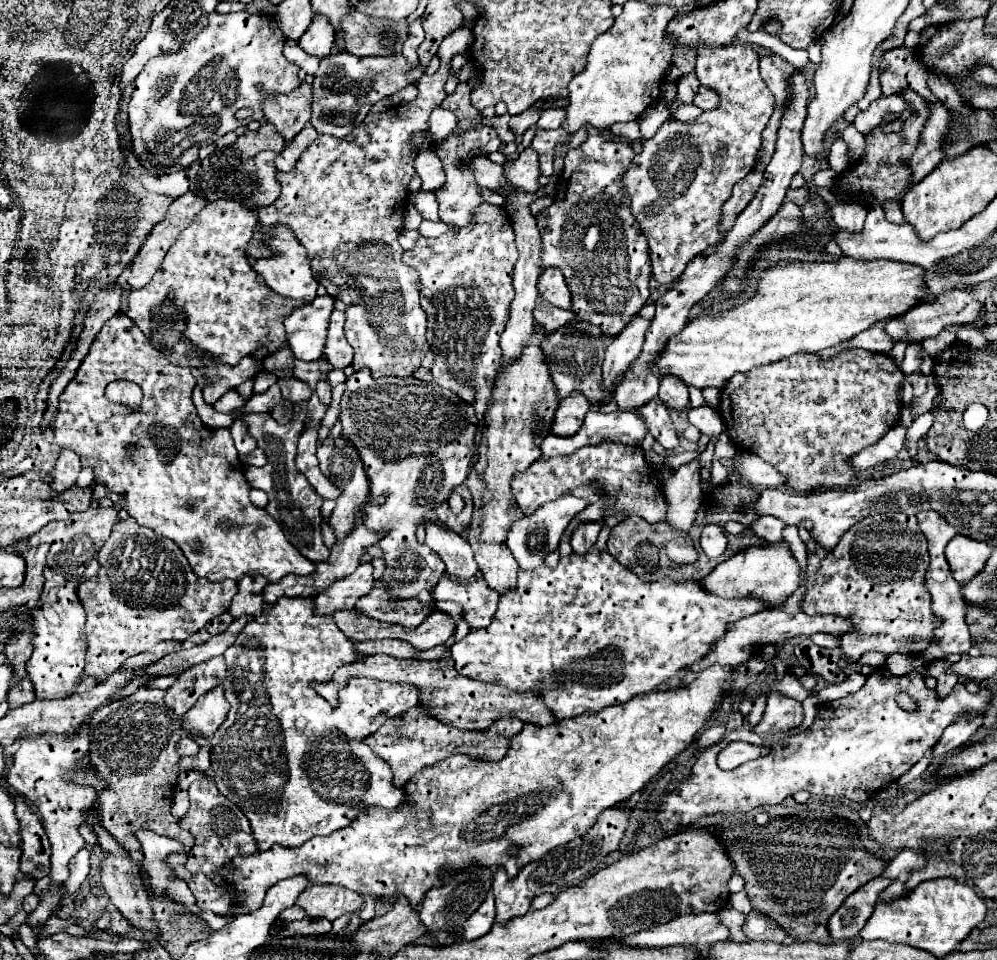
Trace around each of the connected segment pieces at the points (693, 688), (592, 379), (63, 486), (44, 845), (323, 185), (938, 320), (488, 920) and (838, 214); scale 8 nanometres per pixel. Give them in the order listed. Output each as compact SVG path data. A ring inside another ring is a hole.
M713 664L711 668L703 670L697 674L697 678L687 684L687 686L681 686L681 688L675 688L675 690L653 690L653 692L647 692L647 694L641 694L641 696L633 696L633 700L627 700L625 704L613 704L609 708L603 708L601 712L597 712L597 716L577 716L577 720L565 720L565 724L551 724L551 726L545 726L545 728L539 728L535 724L525 724L523 730L519 734L515 734L511 738L511 746L509 746L509 752L505 754L505 758L501 758L501 762L491 762L491 760L481 760L479 756L451 756L443 762L437 762L435 766L429 766L425 770L421 770L417 776L413 776L405 790L409 792L411 796L411 804L401 808L401 810L395 810L395 812L385 812L385 808L379 808L379 806L373 806L373 808L367 808L365 812L361 812L361 816L357 816L357 820L347 826L347 828L341 828L329 836L317 836L309 842L305 842L303 846L299 848L281 848L281 846L273 846L271 850L267 852L257 852L253 856L237 856L233 860L233 886L235 886L235 898L237 894L241 892L243 894L243 902L241 902L241 908L245 908L245 912L251 912L255 908L261 906L263 898L265 898L265 892L277 884L277 880L283 880L283 878L291 878L291 876L297 876L297 874L305 874L313 884L339 884L339 886L345 886L349 890L355 890L359 894L373 894L373 896L399 896L405 894L409 898L409 902L413 904L413 908L421 902L421 898L425 896L425 892L433 886L439 884L439 870L441 868L465 868L467 864L471 862L477 862L477 864L485 864L485 866L503 866L509 874L509 878L513 878L521 866L529 864L529 860L537 860L541 858L543 854L547 854L549 850L553 850L555 846L559 844L567 844L575 838L581 836L581 832L589 830L597 816L605 810L605 808L611 808L627 798L631 798L633 794L641 792L645 788L645 784L667 764L671 762L677 754L681 754L695 738L695 734L699 730L703 730L707 726L707 722L715 716L717 708L721 706L721 702L725 700L725 696L731 692L729 688L733 686L733 668L729 666L721 666L721 664ZM513 844L521 844L521 850L519 850L519 856L517 858L511 858L509 856L509 846Z
M573 320L567 326L557 328L555 332L545 332L541 340L541 350L545 352L545 364L553 376L557 398L565 398L571 392L581 392L591 404L599 404L613 396L615 388L621 384L625 374L621 374L609 388L605 390L601 388L601 364L605 358L605 346L609 344L609 338L601 336L601 332L597 336L585 334L581 332L581 326L583 326L581 320Z
M61 450L61 456L57 460L55 470L51 472L51 476L55 478L53 489L57 492L65 491L70 488L81 472L81 462L79 456L71 450Z
M15 798L15 812L21 822L21 872L33 880L49 876L51 844L45 836L45 828L39 818L27 808L21 798Z
M459 28L449 34L439 46L441 66L435 74L423 76L417 82L419 96L407 104L393 106L397 110L389 110L383 114L365 116L365 120L345 138L333 138L321 134L297 160L293 172L277 172L277 180L281 184L281 196L269 204L257 208L257 228L247 246L247 258L265 258L269 254L267 238L263 234L265 226L289 226L297 236L299 244L307 250L307 258L311 260L313 274L319 284L327 288L327 292L345 302L347 322L345 334L349 344L355 348L353 368L369 368L373 378L379 376L411 376L415 368L421 366L421 358L429 352L429 344L425 340L427 316L419 306L419 280L417 272L401 262L403 248L397 242L399 232L403 230L403 218L409 206L409 182L415 176L413 160L417 156L417 148L411 144L409 134L417 130L427 130L427 120L433 108L437 108L445 100L445 82L449 80L449 62L455 54L465 52L473 42L473 32L469 28Z
M947 290L941 296L937 296L933 302L921 302L911 308L911 312L905 312L899 320L889 320L885 330L887 334L897 340L909 340L909 342L921 342L925 338L937 336L945 326L965 326L973 324L981 312L981 304L971 298L965 290Z
M489 892L485 902L479 906L479 910L473 912L473 916L465 922L465 932L461 934L461 938L469 942L475 938L481 938L491 930L493 922L495 922L495 900L493 900L493 894Z
M819 188L819 196L831 204L831 212L833 212L833 220L837 224L837 228L845 228L849 232L861 232L863 224L865 224L865 216L867 216L867 208L857 206L857 202L841 202L833 188Z

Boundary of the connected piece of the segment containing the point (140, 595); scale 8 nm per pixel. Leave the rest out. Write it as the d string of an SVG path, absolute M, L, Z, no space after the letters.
M131 516L119 520L113 526L109 540L103 544L99 552L101 568L97 576L79 584L77 594L87 614L85 634L87 634L87 654L85 654L85 674L93 676L95 680L105 680L113 672L121 668L121 664L135 654L147 652L161 640L187 640L197 630L201 630L211 618L223 614L231 598L237 594L237 582L209 582L199 578L191 564L185 560L181 548L169 538L155 534L151 528L137 524Z

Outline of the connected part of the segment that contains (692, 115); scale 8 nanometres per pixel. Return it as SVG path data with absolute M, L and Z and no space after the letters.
M681 104L681 106L677 106L677 108L673 110L673 116L675 116L677 120L681 120L681 122L689 122L689 120L695 120L701 112L703 112L703 110L697 108L695 104Z

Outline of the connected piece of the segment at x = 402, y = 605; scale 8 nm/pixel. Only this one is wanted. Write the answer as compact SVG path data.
M373 588L367 596L357 600L355 608L363 610L367 616L375 620L403 624L409 628L419 626L433 612L433 604L427 606L419 598L391 600L385 588Z

